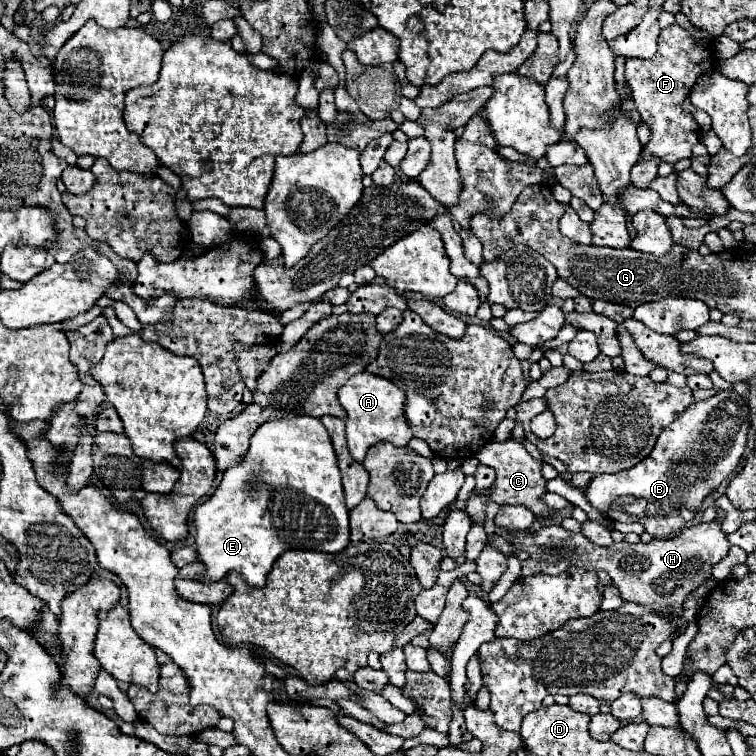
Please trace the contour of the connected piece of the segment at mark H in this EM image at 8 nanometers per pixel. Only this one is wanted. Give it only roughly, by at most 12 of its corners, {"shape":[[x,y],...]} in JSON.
{"shape":[[717,521],[597,547],[559,525],[513,531],[525,577],[607,571],[625,601],[681,603],[731,547]]}

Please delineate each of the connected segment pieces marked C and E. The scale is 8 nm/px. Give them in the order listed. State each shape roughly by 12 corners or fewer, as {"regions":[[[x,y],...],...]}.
{"regions":[[[515,439],[489,441],[477,459],[497,471],[491,501],[549,517],[545,479]],[[317,417],[267,421],[193,513],[221,581],[339,553],[349,511]]]}

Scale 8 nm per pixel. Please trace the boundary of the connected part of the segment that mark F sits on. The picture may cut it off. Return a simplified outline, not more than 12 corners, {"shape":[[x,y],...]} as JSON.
{"shape":[[675,23],[625,79],[651,127],[641,157],[691,155],[699,125],[683,103],[719,61]]}

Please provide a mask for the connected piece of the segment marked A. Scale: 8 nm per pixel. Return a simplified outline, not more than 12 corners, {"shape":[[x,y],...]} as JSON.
{"shape":[[369,371],[337,393],[347,445],[363,461],[371,445],[405,447],[405,393]]}

